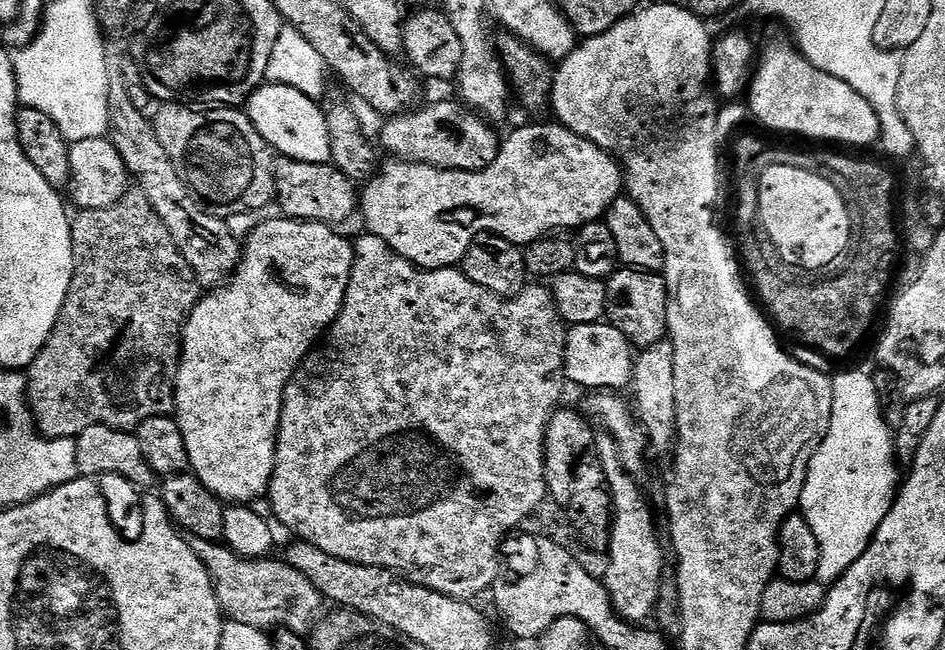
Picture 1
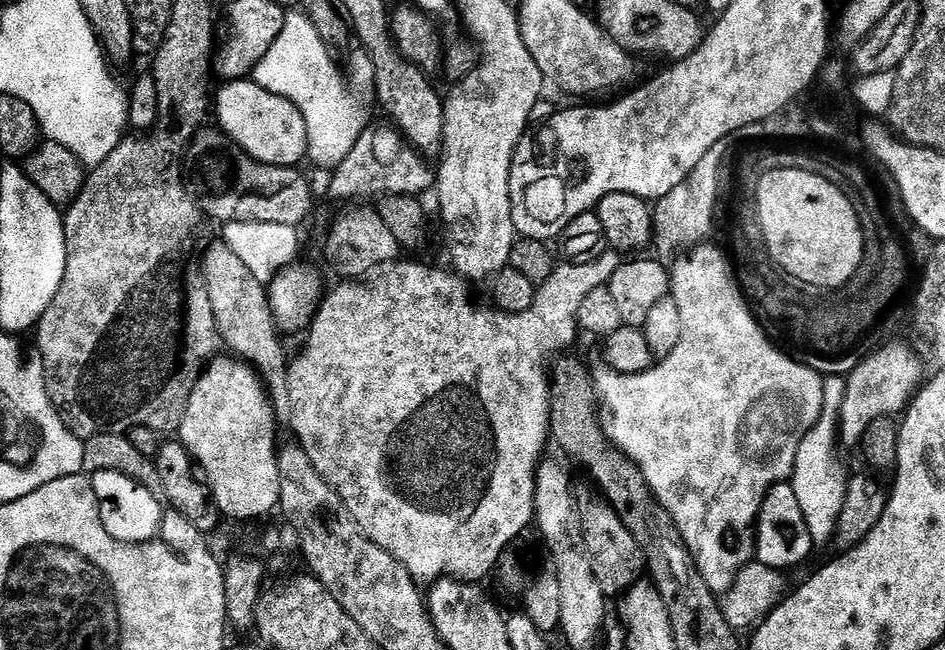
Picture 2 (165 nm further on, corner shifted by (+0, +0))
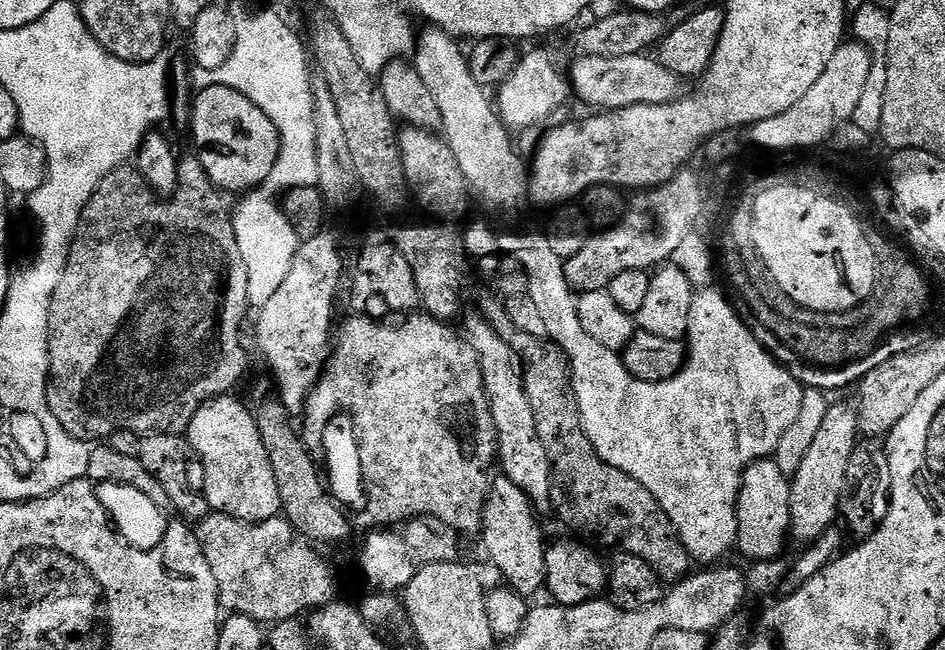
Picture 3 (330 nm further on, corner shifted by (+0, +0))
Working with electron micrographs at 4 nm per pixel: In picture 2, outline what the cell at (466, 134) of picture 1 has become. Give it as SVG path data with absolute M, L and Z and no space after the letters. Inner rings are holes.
M387 123L365 128L364 133L354 142L354 150L342 158L342 162L331 173L332 192L340 200L356 202L359 196L379 198L385 196L419 197L433 187L434 168L423 160L417 151L395 127ZM388 127L388 128L387 128Z

